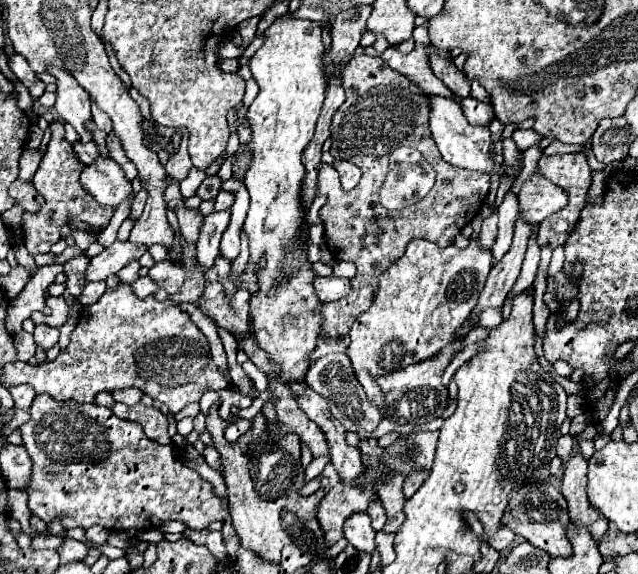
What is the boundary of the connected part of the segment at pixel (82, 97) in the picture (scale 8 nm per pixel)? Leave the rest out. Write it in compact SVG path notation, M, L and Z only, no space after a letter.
M50 67L50 71L58 81L58 99L56 99L56 113L62 117L64 123L70 123L76 133L80 135L80 143L88 143L92 141L92 131L86 127L88 121L92 121L92 113L90 113L90 107L92 107L92 99L88 95L88 91L76 83L76 79L62 71L62 69L54 69Z

